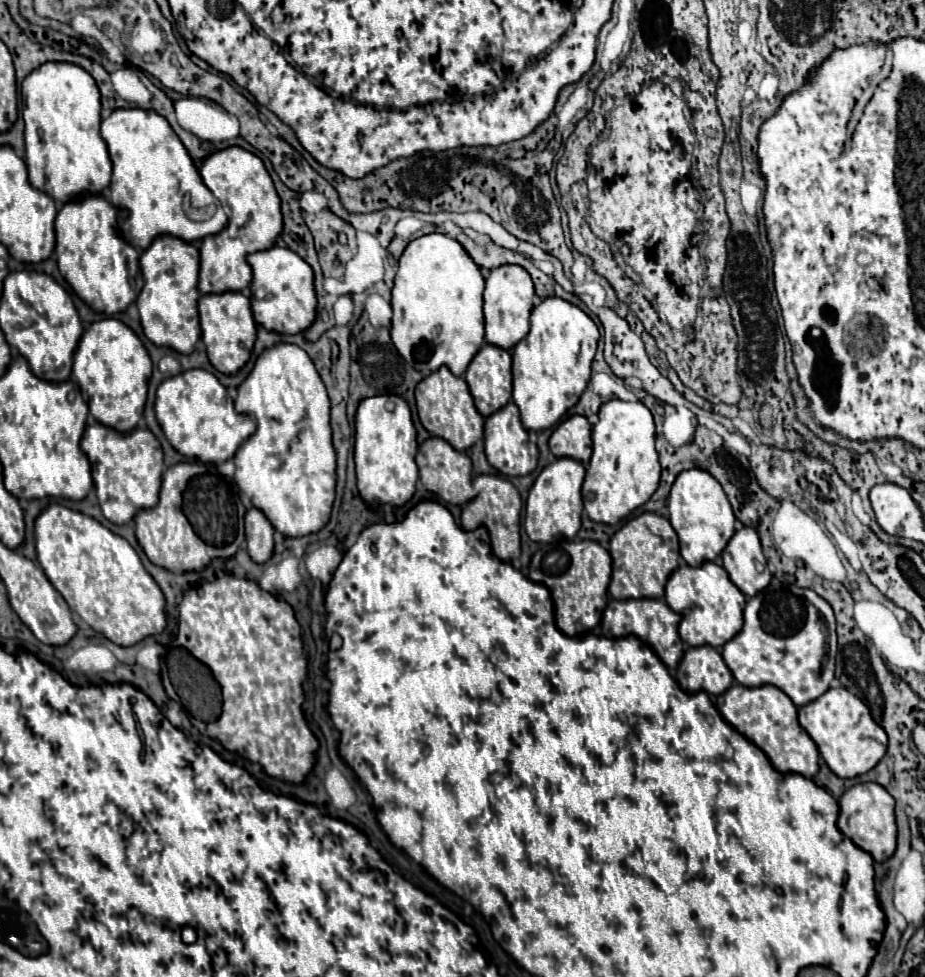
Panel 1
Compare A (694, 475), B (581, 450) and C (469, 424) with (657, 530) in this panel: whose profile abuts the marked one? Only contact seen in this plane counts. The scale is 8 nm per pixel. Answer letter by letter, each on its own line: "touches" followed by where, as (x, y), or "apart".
A: touches (676, 535)
B: apart
C: apart

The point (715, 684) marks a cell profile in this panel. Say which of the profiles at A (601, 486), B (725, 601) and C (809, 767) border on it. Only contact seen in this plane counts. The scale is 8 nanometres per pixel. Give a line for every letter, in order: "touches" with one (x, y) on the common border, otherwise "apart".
A: apart
B: touches (703, 645)
C: touches (724, 691)

